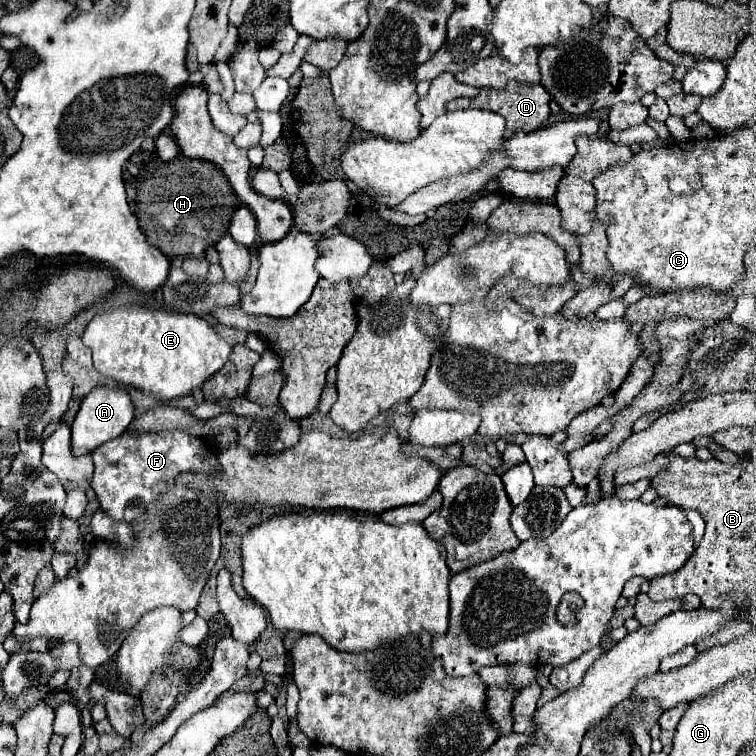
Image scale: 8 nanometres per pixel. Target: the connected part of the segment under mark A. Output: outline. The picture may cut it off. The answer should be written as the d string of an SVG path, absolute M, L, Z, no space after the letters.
M97 386L93 388L81 402L81 408L73 420L71 426L71 442L73 442L73 454L83 456L93 452L103 442L109 442L117 436L121 436L129 424L133 422L133 402L125 390L111 388L111 386Z

